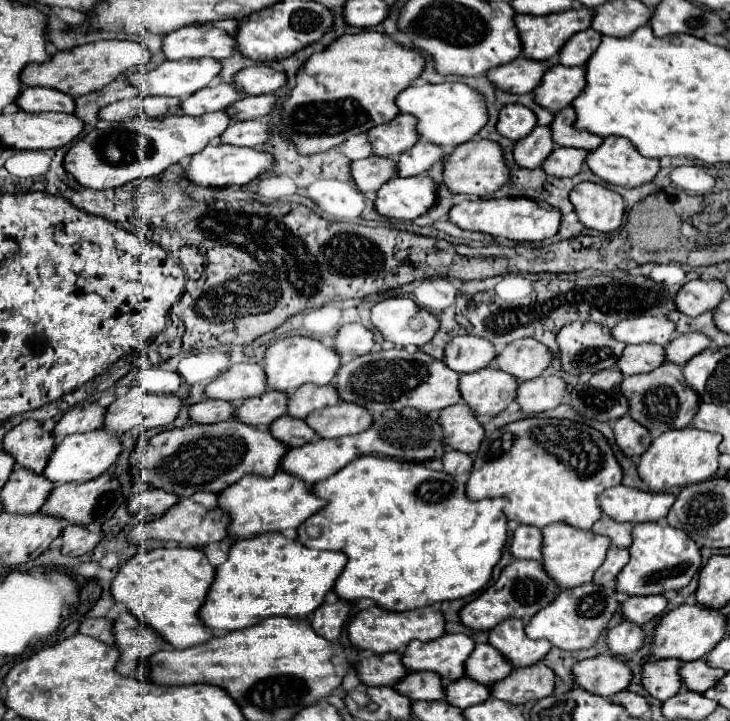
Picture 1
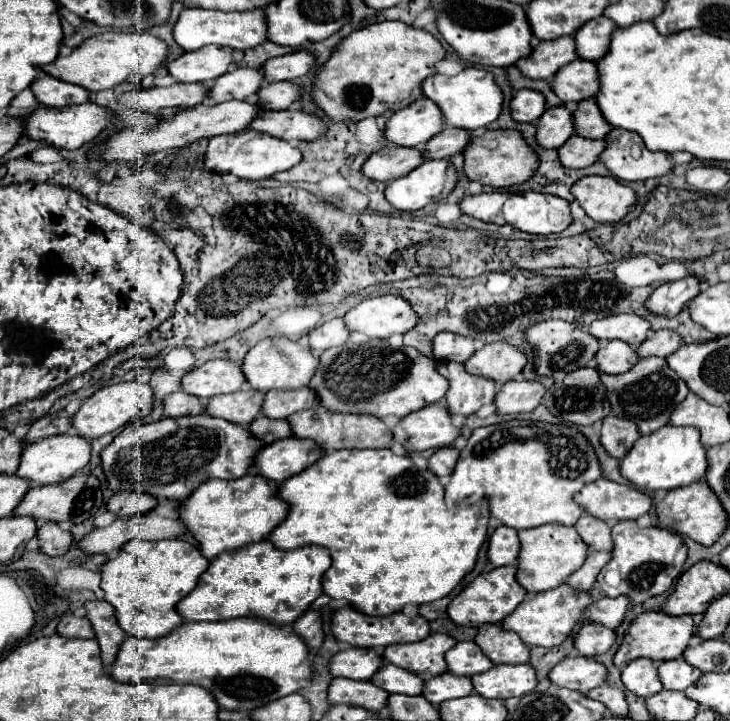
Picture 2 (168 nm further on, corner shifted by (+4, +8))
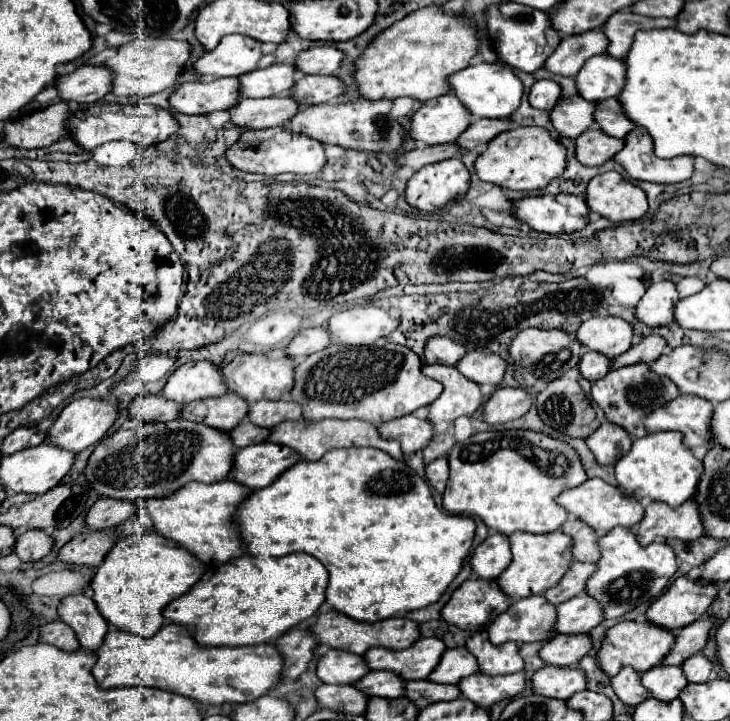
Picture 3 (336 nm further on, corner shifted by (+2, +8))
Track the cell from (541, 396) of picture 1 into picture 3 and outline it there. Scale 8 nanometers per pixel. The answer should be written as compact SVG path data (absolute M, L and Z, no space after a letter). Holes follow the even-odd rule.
M503 387L497 389L483 405L483 421L489 425L501 425L523 417L531 405L531 395L525 389Z

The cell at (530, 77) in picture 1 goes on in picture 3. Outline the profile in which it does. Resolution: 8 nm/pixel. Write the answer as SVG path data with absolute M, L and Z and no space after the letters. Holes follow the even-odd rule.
M593 29L581 35L573 35L567 39L561 39L555 53L547 59L545 69L555 75L575 77L583 63L593 57L601 55L607 49L607 35L603 29Z

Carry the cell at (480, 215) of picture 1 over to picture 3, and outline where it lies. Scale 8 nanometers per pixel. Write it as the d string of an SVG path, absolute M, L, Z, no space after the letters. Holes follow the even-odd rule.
M577 195L525 197L513 203L513 213L521 223L549 235L573 233L589 223L589 205Z

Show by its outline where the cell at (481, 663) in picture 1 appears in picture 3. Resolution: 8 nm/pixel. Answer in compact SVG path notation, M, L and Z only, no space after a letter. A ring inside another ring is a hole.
M455 647L447 649L443 653L443 659L431 671L429 681L433 683L459 683L459 679L477 673L477 659L465 649L465 647Z

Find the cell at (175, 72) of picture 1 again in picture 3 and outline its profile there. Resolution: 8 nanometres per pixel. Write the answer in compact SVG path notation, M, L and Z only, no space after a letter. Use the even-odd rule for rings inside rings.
M227 35L213 51L195 63L195 71L203 77L239 77L255 71L261 57L261 43L257 39Z

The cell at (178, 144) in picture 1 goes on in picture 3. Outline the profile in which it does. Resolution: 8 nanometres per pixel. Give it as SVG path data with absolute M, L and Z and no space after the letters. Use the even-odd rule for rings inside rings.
M291 97L241 99L231 109L231 123L245 129L265 129L287 125L299 113L299 103Z

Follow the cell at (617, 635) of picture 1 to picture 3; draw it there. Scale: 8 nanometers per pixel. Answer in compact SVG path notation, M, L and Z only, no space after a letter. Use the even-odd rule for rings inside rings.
M555 635L543 643L539 657L547 665L555 667L575 667L583 655L587 655L591 639L587 635Z

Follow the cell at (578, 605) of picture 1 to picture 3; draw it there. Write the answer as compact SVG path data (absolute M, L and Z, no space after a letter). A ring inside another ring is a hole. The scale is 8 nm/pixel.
M543 595L517 599L507 611L495 617L485 629L489 641L495 645L513 641L517 645L547 641L551 637L551 623L555 623L555 607Z

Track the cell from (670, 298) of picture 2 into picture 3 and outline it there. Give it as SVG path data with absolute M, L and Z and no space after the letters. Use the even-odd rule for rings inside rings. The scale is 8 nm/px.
M659 281L647 287L645 295L635 307L635 317L647 327L663 327L673 323L673 309L679 301L675 283Z

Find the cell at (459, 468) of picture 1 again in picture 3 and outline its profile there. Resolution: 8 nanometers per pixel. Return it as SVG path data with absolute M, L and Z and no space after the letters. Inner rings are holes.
M439 457L439 459L435 459L433 463L429 463L429 465L425 467L425 475L427 475L429 485L431 485L437 493L443 493L445 483L447 483L447 479L449 479L447 457Z

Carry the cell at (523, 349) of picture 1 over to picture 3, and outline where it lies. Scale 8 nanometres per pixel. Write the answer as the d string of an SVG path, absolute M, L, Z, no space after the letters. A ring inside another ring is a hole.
M469 351L457 361L455 369L475 383L499 385L505 373L505 361L489 351Z

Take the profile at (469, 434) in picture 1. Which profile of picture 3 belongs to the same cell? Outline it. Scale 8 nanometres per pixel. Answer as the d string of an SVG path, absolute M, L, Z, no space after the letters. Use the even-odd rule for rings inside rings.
M413 415L381 423L377 431L383 439L399 441L403 453L413 453L427 447L433 437L433 425L427 423L427 419L417 419Z

